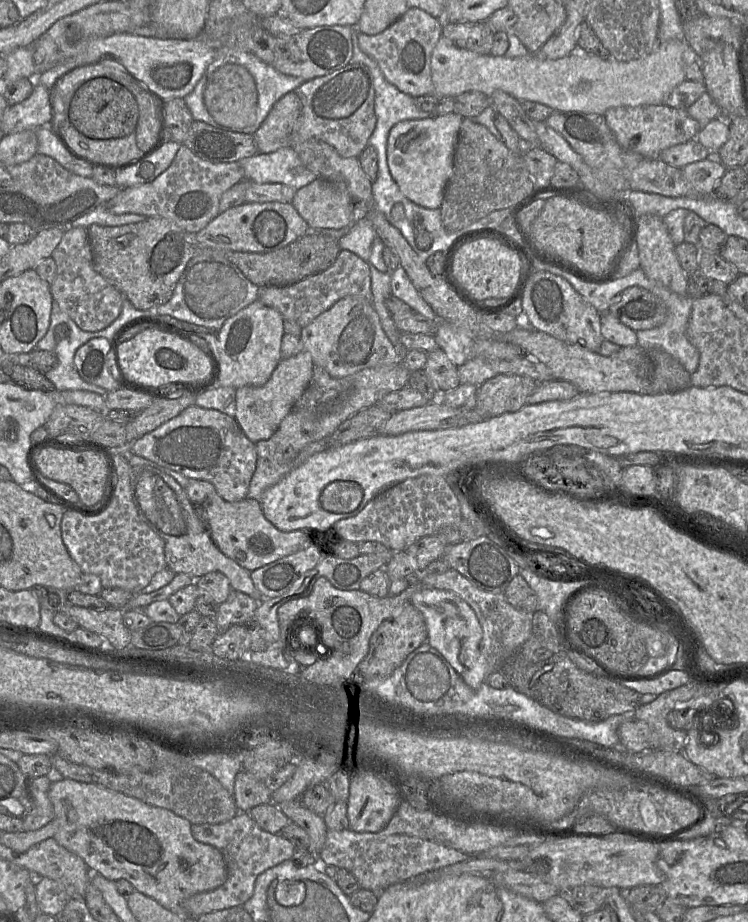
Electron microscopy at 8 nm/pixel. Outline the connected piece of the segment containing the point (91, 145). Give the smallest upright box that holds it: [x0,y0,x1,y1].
[50,59,163,167]

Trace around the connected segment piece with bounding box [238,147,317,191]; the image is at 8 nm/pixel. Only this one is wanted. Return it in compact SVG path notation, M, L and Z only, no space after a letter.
M289 147L271 153L257 153L238 163L243 169L245 179L255 183L280 183L298 191L317 179L302 164L294 149Z

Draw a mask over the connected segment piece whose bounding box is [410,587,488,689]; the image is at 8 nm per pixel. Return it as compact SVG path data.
M429 587L415 592L410 603L423 615L427 628L426 643L443 655L470 688L478 689L487 681L488 663L480 651L483 630L473 609L457 594Z

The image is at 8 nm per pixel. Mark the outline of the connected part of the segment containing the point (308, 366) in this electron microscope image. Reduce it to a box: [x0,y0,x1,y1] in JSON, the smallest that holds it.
[235,352,313,443]

